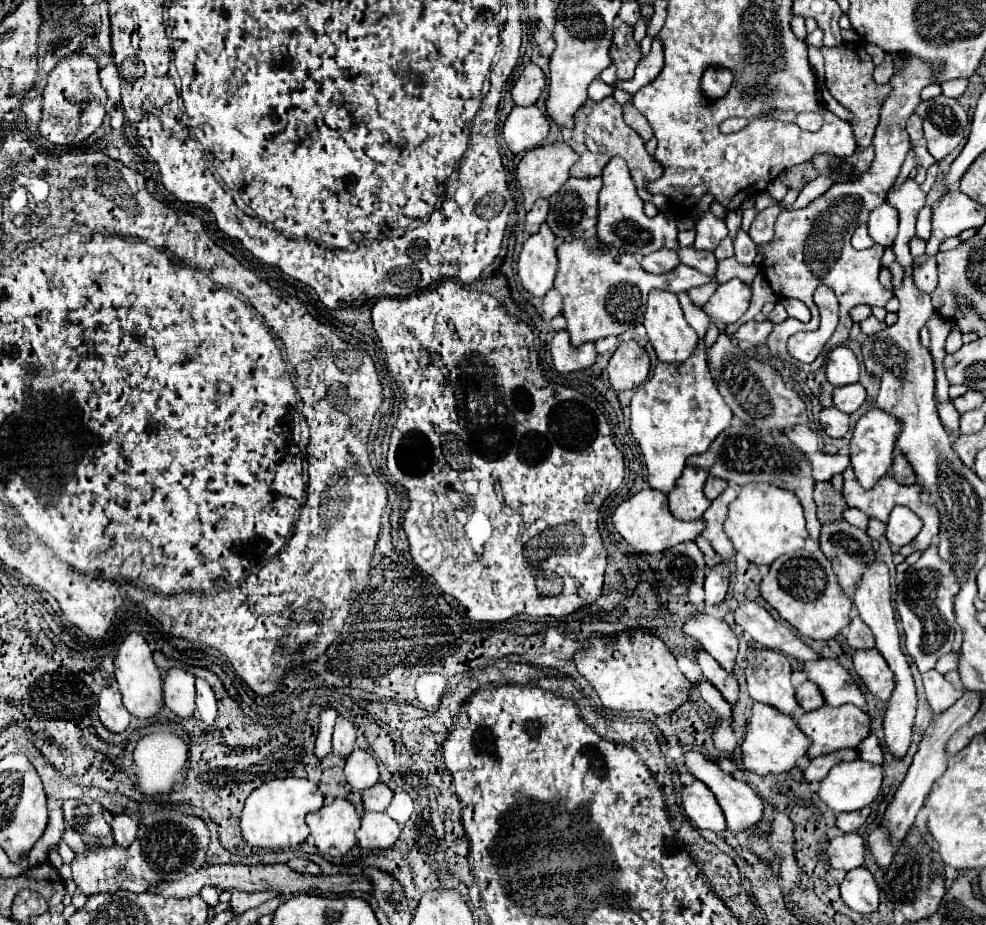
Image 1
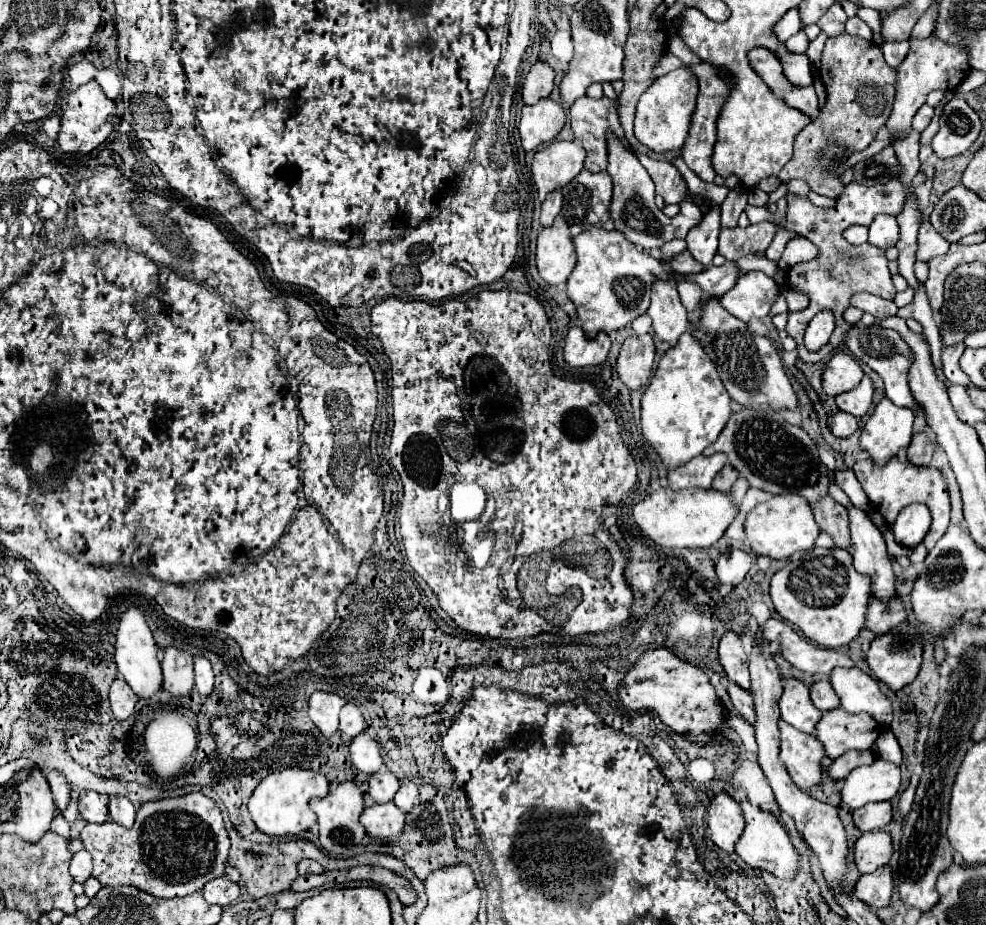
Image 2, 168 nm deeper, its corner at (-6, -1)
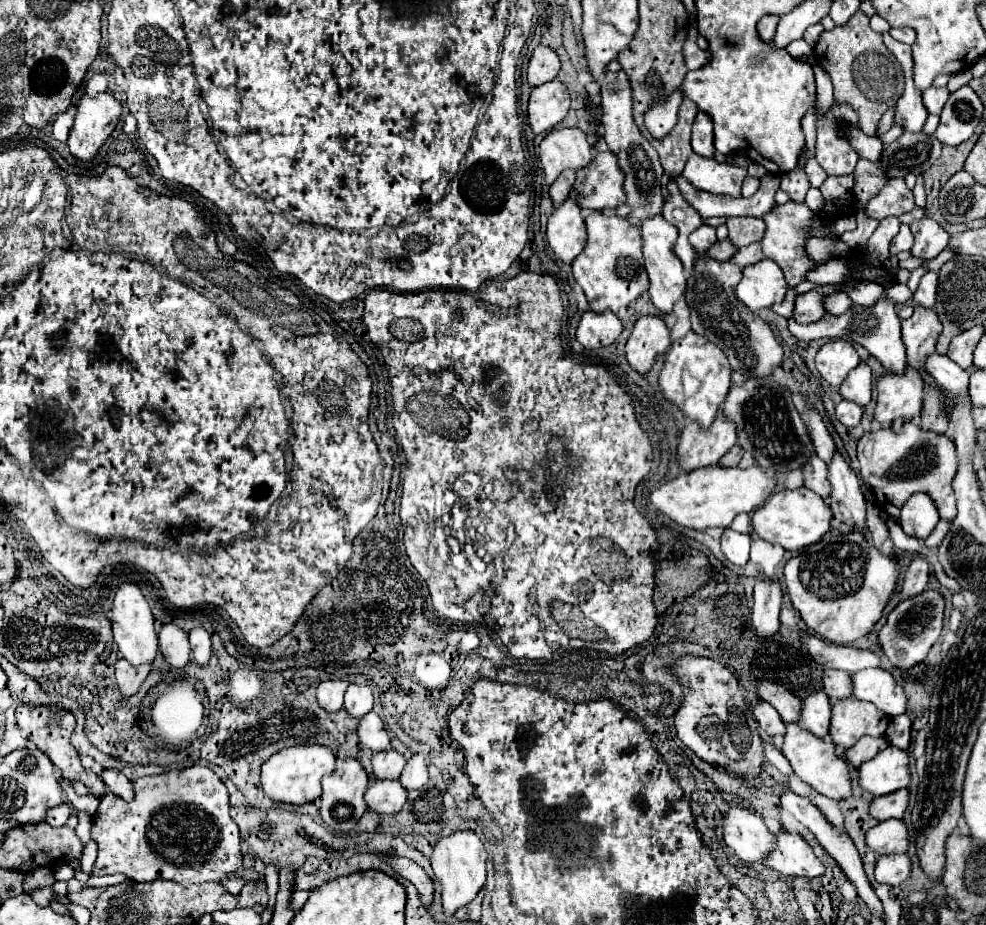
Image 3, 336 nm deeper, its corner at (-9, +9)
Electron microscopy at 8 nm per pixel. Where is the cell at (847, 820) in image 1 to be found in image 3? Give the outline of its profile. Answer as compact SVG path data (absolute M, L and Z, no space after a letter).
M897 790L885 796L877 796L869 804L869 814L875 820L889 820L889 818L903 818L903 812L909 802L909 792L907 790Z

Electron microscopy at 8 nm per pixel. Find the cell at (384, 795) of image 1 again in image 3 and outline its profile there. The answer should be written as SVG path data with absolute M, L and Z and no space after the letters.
M389 748L389 750L373 754L371 764L373 764L373 774L377 780L397 780L401 770L405 768L405 758L393 748Z

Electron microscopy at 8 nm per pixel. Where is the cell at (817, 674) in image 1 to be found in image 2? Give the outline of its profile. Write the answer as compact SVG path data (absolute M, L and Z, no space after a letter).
M834 670L830 682L846 712L868 712L882 726L892 722L892 704L878 682L862 670Z

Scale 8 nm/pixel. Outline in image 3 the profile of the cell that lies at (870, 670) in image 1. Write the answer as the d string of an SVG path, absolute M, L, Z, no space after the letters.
M925 590L913 598L899 602L887 616L885 626L879 630L879 644L889 658L889 662L901 670L909 670L923 662L931 646L937 642L943 628L943 608L945 600L935 590Z

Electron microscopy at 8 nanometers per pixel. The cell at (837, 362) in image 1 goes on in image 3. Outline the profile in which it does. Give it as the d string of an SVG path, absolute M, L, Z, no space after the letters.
M831 340L817 352L815 364L823 380L831 386L841 386L847 374L859 366L859 354L847 340Z

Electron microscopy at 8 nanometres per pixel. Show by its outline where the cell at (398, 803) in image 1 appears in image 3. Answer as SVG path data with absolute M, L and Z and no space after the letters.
M413 754L407 760L407 766L403 768L403 772L399 776L399 782L407 792L417 790L417 788L427 784L427 764L425 764L423 754Z

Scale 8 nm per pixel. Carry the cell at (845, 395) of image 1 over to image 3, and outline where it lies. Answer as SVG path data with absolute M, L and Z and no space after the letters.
M861 362L853 372L849 372L839 392L845 400L851 400L859 406L867 406L871 402L871 388L873 388L871 368L865 362Z

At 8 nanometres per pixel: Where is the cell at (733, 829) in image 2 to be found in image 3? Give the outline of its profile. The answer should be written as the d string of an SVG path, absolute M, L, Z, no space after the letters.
M731 804L721 818L723 842L745 862L761 860L773 850L775 838L761 816L743 804Z

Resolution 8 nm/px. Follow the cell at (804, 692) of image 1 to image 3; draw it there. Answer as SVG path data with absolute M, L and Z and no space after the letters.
M825 670L823 692L829 698L849 698L851 696L851 674L841 672L841 670Z

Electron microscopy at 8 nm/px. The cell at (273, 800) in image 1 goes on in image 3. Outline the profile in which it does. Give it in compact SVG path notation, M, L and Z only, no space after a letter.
M319 744L291 746L279 750L267 762L263 762L261 786L263 792L275 802L289 804L289 806L303 806L315 802L321 796L321 778L333 772L333 768L335 768L335 756L331 748Z

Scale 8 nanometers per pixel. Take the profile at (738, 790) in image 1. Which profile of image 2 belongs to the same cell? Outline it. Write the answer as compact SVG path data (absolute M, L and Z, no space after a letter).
M740 802L744 818L746 818L746 830L742 834L742 838L738 840L736 846L736 854L754 870L766 870L778 878L794 878L798 868L800 868L800 856L788 836L788 832L782 828L782 824L768 812L758 810L756 806L752 806L750 802Z

